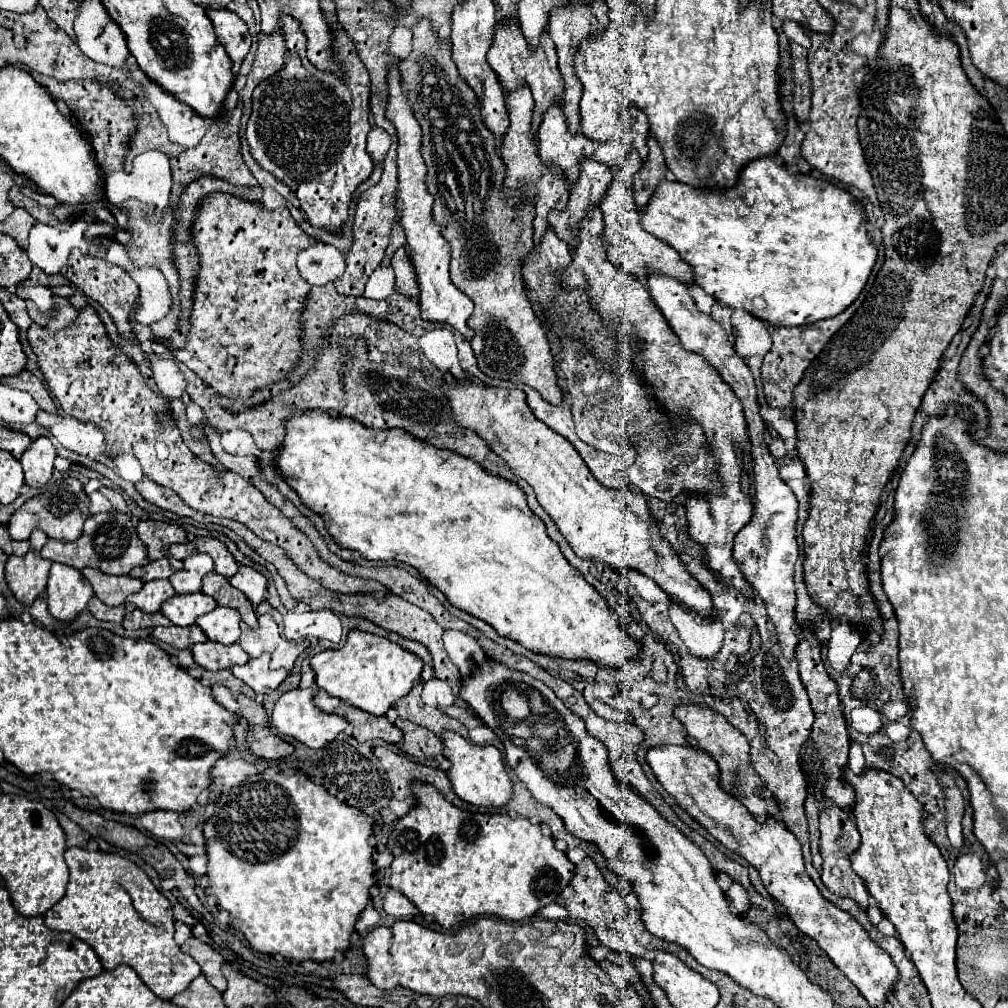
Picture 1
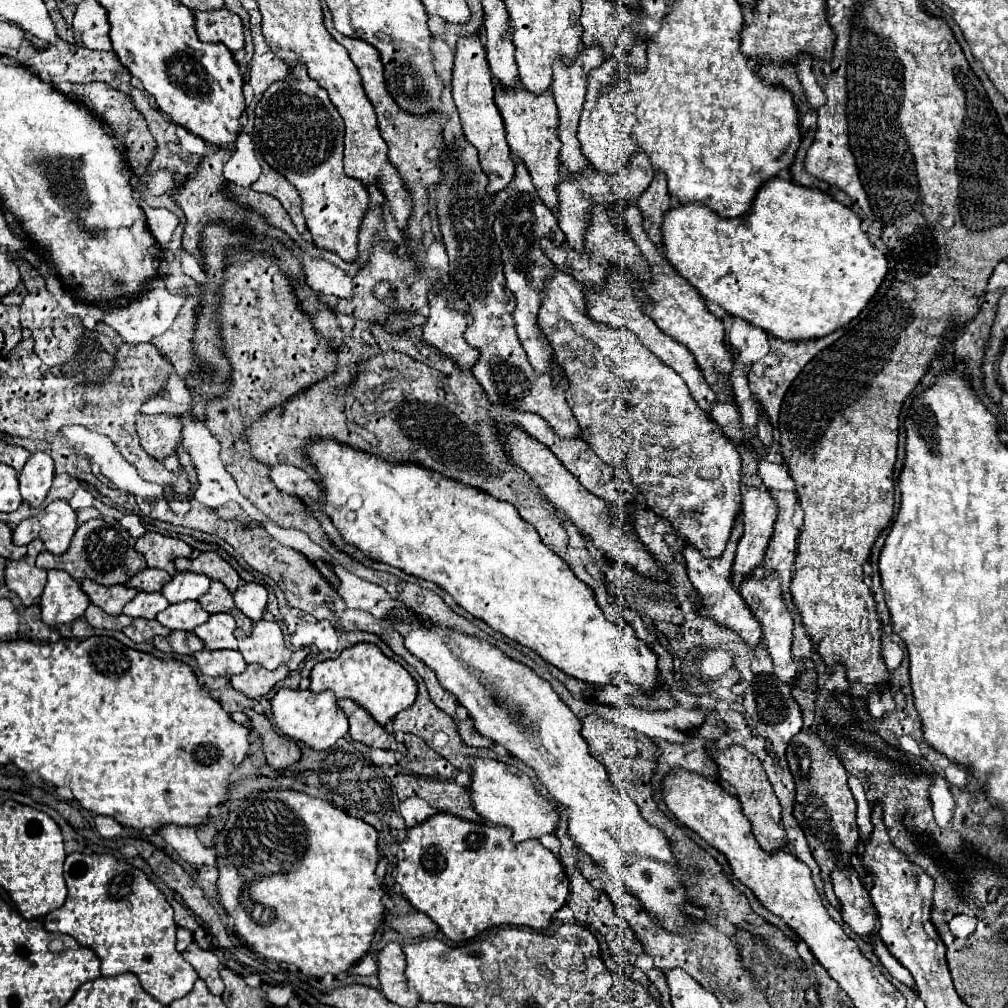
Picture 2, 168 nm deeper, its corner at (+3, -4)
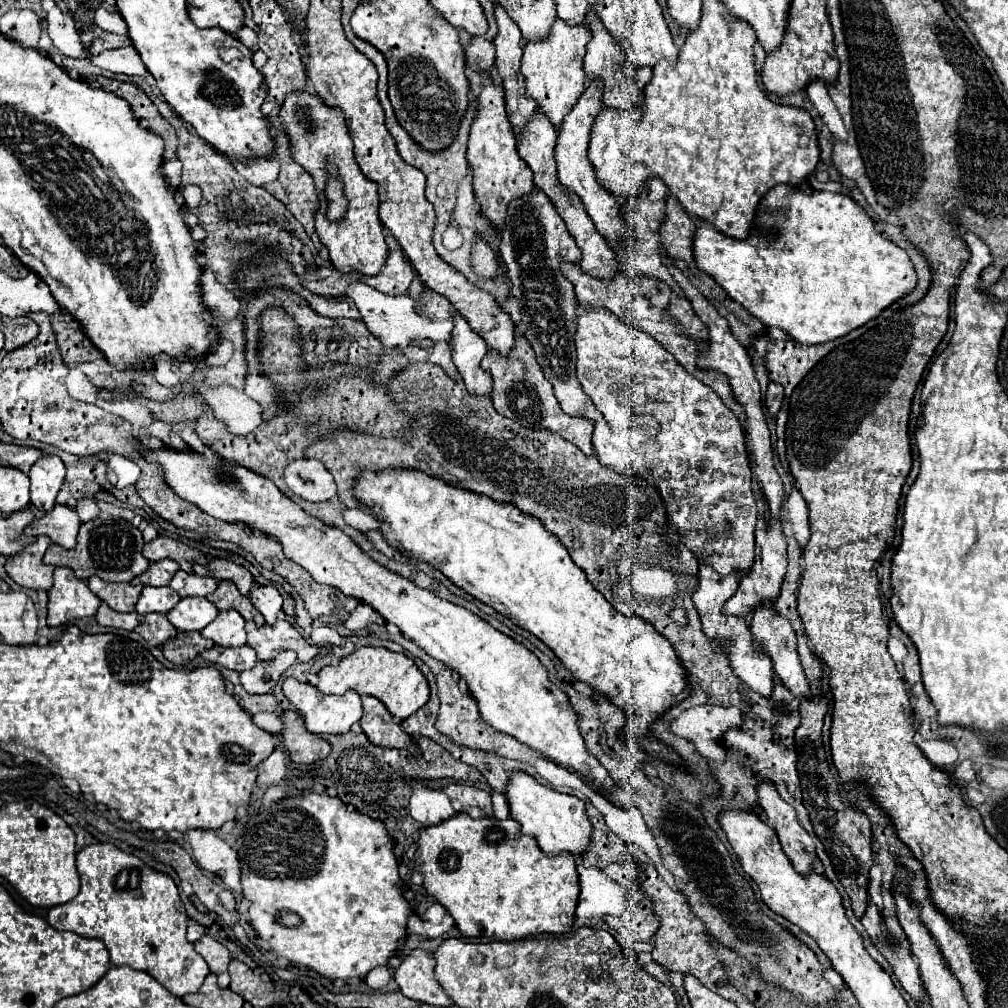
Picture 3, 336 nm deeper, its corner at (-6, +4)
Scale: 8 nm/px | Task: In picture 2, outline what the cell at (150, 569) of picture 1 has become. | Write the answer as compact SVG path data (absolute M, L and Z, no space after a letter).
M146 568L142 572L138 572L136 576L132 576L126 586L132 586L136 590L146 590L146 592L154 592L154 590L162 590L168 582L172 580L172 576L166 570L154 570L154 568Z

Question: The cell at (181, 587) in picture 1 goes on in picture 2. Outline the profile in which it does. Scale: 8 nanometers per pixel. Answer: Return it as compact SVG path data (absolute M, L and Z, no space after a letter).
M176 572L174 578L162 588L162 594L170 604L174 602L186 602L186 600L198 600L210 586L210 578L196 574L196 572Z

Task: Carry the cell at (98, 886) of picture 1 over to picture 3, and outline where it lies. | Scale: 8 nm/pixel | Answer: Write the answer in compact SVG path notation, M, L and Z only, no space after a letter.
M93 844L77 852L77 870L81 874L81 892L67 904L55 906L47 914L47 922L55 930L71 930L85 938L99 938L105 942L111 964L131 966L151 974L159 984L163 984L171 994L185 996L197 992L209 974L207 962L193 950L193 944L187 942L187 914L179 898L175 882L161 872L147 868L137 856L119 850L113 844Z

